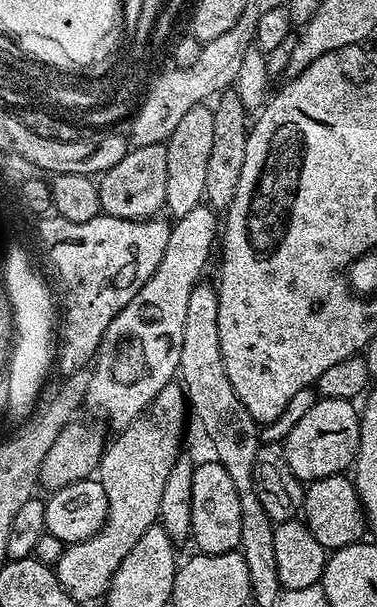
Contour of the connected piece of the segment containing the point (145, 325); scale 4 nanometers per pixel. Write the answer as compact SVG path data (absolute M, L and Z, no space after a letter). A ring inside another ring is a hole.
M200 205L184 213L184 217L174 219L168 246L164 249L164 257L160 257L160 265L156 265L156 273L152 273L152 277L144 281L144 289L140 289L138 297L128 301L128 305L124 305L124 309L120 309L120 313L112 317L112 325L108 325L98 346L98 354L94 357L84 404L87 412L95 411L99 420L107 419L110 422L111 432L123 431L132 421L136 421L136 417L150 406L156 393L160 393L164 385L175 382L180 365L180 344L184 342L184 317L188 310L188 296L203 278L202 270L210 259L210 250L213 247L215 250L219 233L219 216L209 205Z

